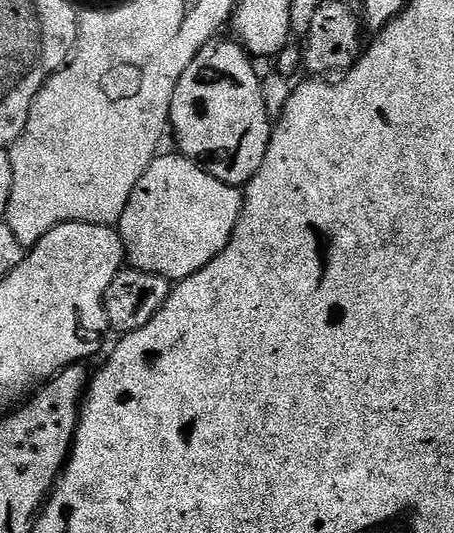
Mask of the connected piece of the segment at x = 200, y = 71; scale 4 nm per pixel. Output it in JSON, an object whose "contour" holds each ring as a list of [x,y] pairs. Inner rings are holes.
{"contour":[[[215,39],[205,45],[188,63],[188,71],[180,75],[180,83],[172,95],[170,104],[169,132],[174,133],[177,152],[196,161],[220,183],[245,187],[260,171],[260,163],[264,163],[264,155],[268,151],[272,118],[265,109],[261,95],[262,77],[254,70],[255,62],[249,53],[233,39]]]}

